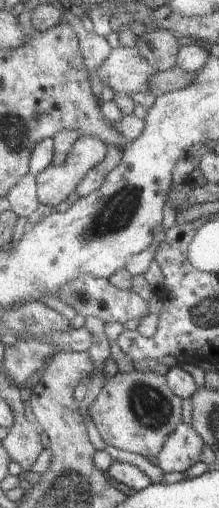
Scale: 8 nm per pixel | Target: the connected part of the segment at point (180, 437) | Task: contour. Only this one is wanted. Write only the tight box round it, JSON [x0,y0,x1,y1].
[158,423,202,473]

